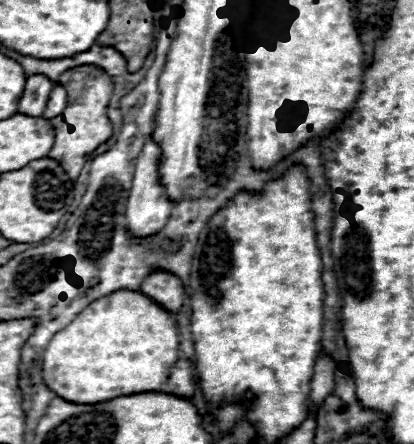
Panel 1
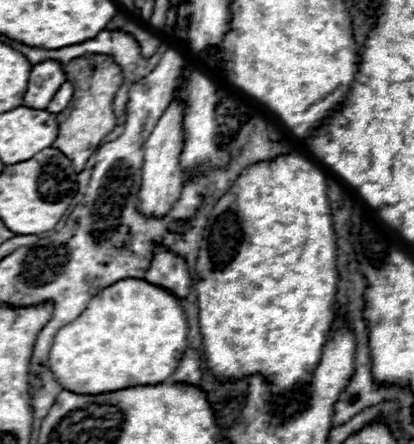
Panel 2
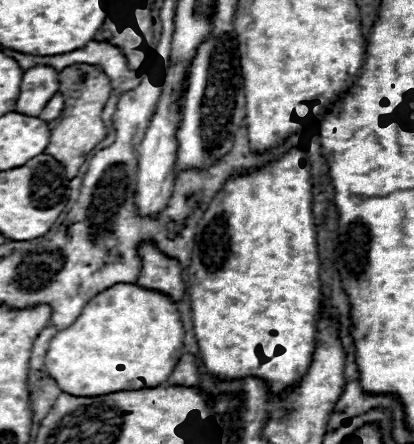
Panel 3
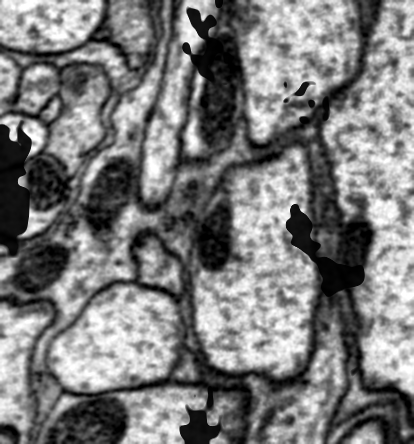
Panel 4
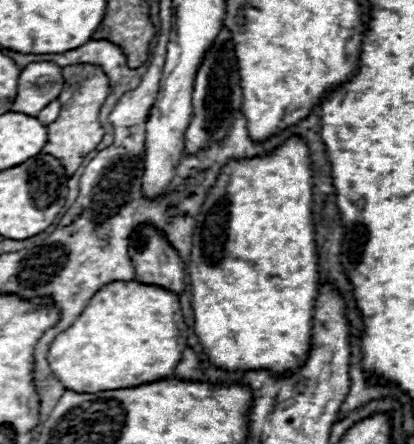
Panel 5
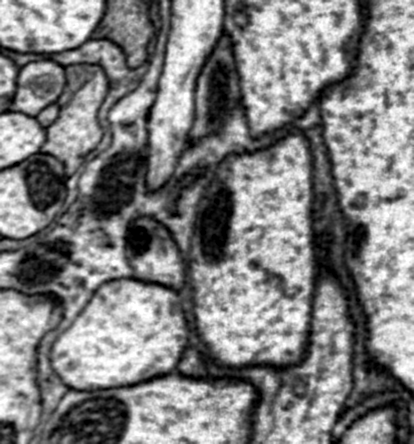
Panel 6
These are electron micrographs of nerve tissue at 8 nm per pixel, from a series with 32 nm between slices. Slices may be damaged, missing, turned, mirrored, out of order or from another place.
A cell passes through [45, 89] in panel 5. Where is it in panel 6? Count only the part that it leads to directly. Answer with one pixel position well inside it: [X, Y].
[39, 84]

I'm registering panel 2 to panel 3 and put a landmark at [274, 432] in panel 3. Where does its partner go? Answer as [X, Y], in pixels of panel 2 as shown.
[280, 425]

